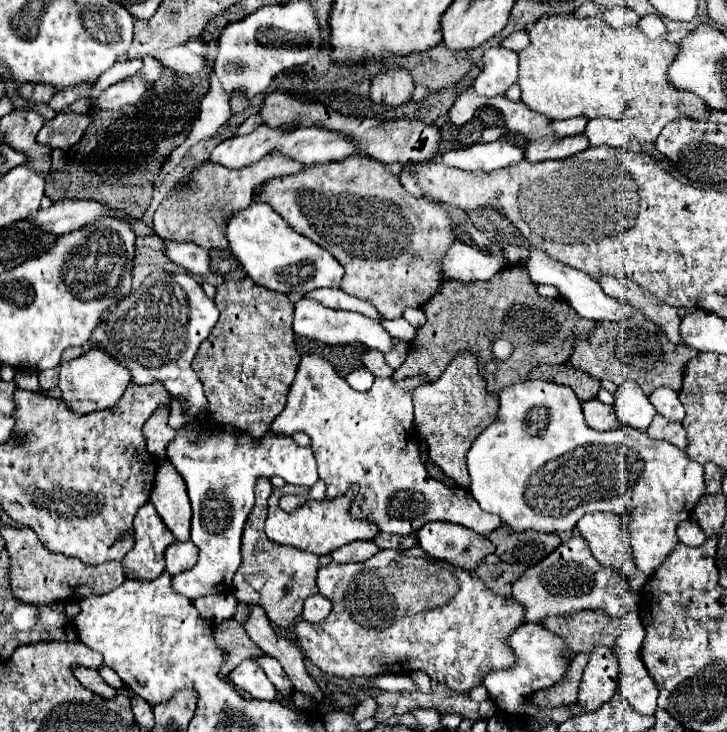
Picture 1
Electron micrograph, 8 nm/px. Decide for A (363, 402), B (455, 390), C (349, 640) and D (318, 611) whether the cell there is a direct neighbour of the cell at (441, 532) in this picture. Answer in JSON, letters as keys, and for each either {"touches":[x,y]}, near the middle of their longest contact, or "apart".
{"A":{"touches":[454,523]},"B":"apart","C":{"touches":[443,560]},"D":"apart"}

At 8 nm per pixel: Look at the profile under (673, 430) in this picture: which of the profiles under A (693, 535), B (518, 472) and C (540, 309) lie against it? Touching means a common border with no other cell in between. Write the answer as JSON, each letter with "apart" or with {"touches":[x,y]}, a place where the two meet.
{"A":"apart","B":{"touches":[664,439]},"C":"apart"}

